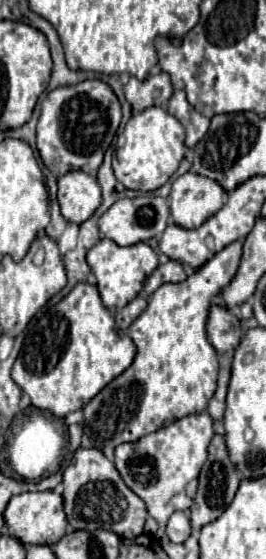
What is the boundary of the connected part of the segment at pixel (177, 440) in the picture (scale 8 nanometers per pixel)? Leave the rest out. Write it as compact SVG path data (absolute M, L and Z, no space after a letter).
M203 411L199 415L177 419L171 425L145 435L137 443L125 443L115 449L115 467L121 473L125 485L129 485L129 489L145 501L147 513L159 521L159 533L155 533L157 537L165 533L163 527L171 513L185 511L193 505L193 497L197 493L197 477L201 465L205 463L209 441L215 435L213 427L213 417Z

